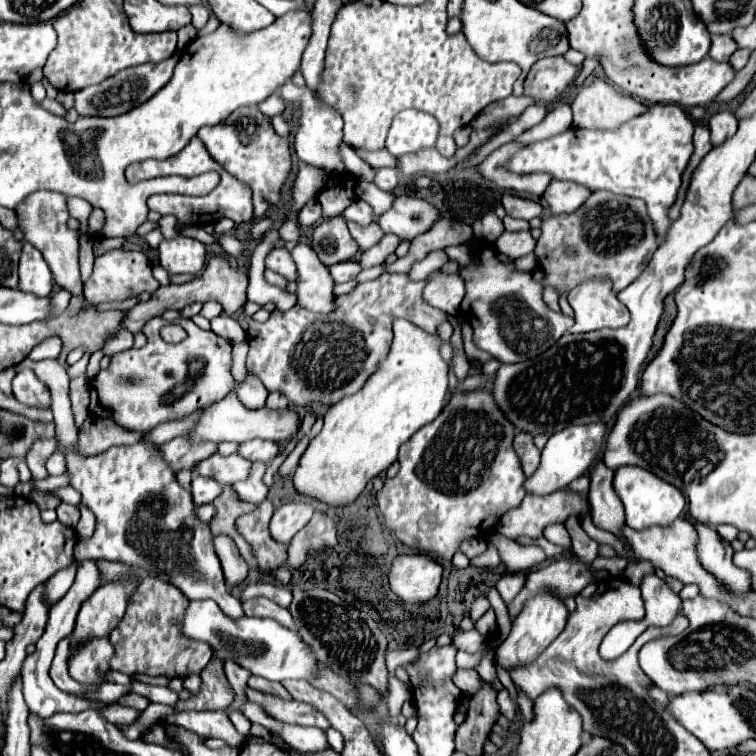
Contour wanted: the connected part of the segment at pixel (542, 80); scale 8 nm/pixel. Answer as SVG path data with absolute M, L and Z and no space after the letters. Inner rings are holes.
M563 56L543 58L531 66L525 94L533 96L537 102L553 102L577 76L579 68L569 64Z

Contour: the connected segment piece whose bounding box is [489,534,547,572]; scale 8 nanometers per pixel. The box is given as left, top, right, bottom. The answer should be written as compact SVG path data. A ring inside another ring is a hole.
M491 534L489 542L499 550L503 564L511 572L519 570L531 570L533 566L541 564L547 556L541 546L531 544L531 546L519 546L515 540L503 538L503 534Z

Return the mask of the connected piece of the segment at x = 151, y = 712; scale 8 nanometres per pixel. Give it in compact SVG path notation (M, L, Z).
M149 704L149 706L141 712L141 716L133 722L133 726L129 724L129 726L119 726L119 728L121 728L123 732L127 732L131 740L135 740L135 738L139 738L151 724L159 722L161 716L173 714L173 712L175 712L175 710L171 710L171 706L165 706L165 704Z

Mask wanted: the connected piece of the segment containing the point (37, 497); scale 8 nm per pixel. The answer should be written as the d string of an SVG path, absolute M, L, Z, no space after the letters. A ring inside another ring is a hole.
M35 490L31 492L29 498L41 511L45 509L56 509L61 502L49 492L39 492Z

